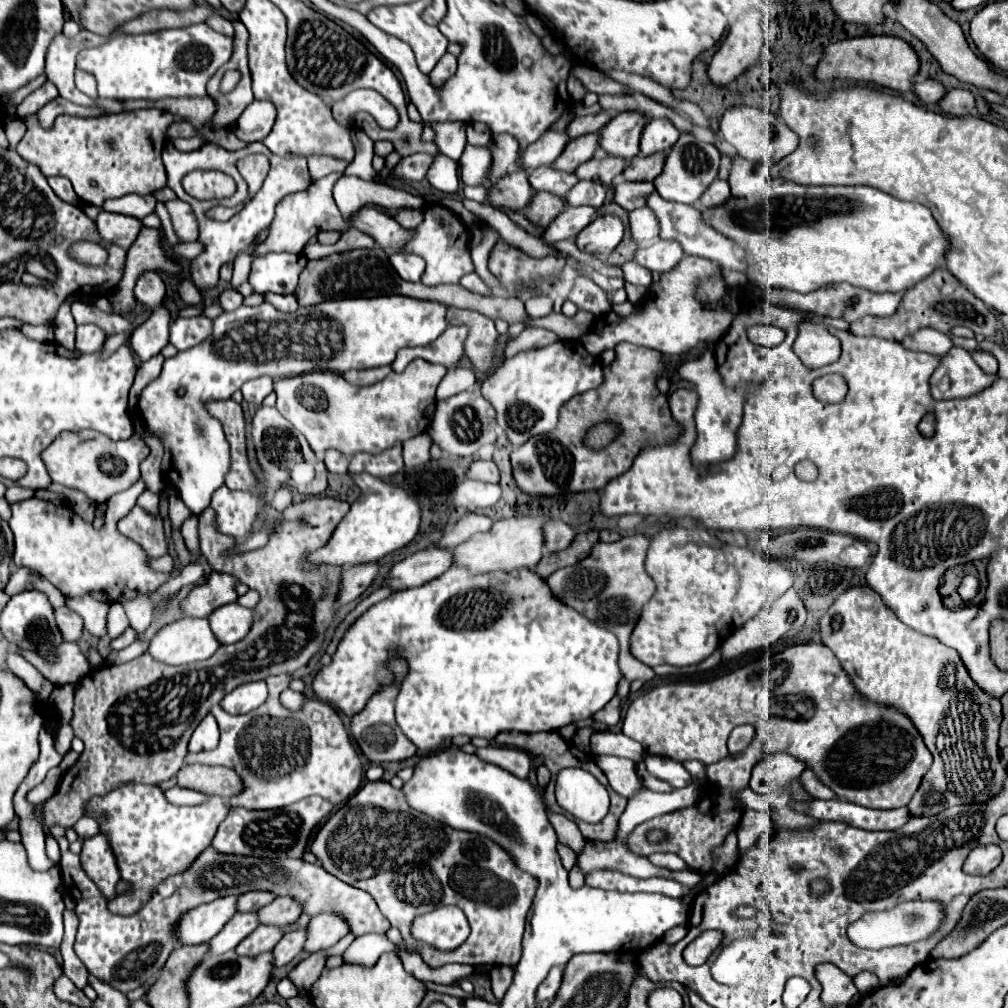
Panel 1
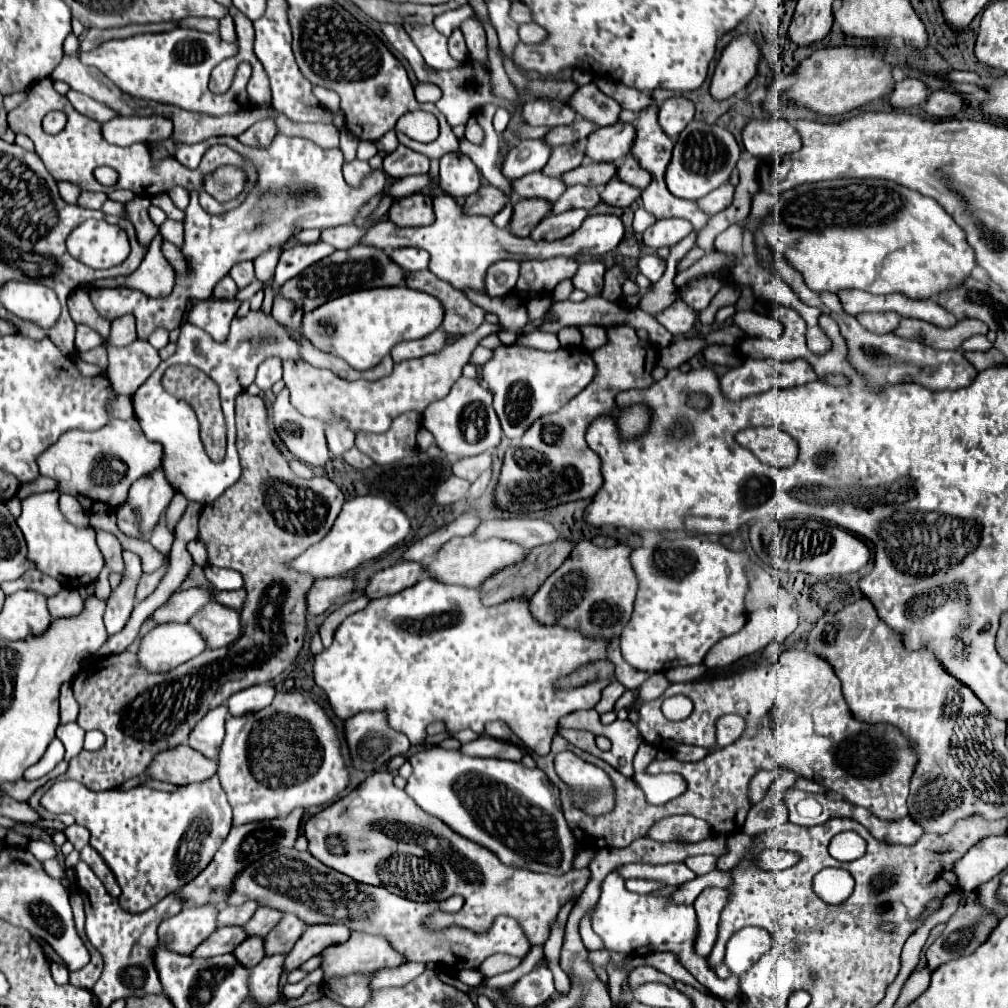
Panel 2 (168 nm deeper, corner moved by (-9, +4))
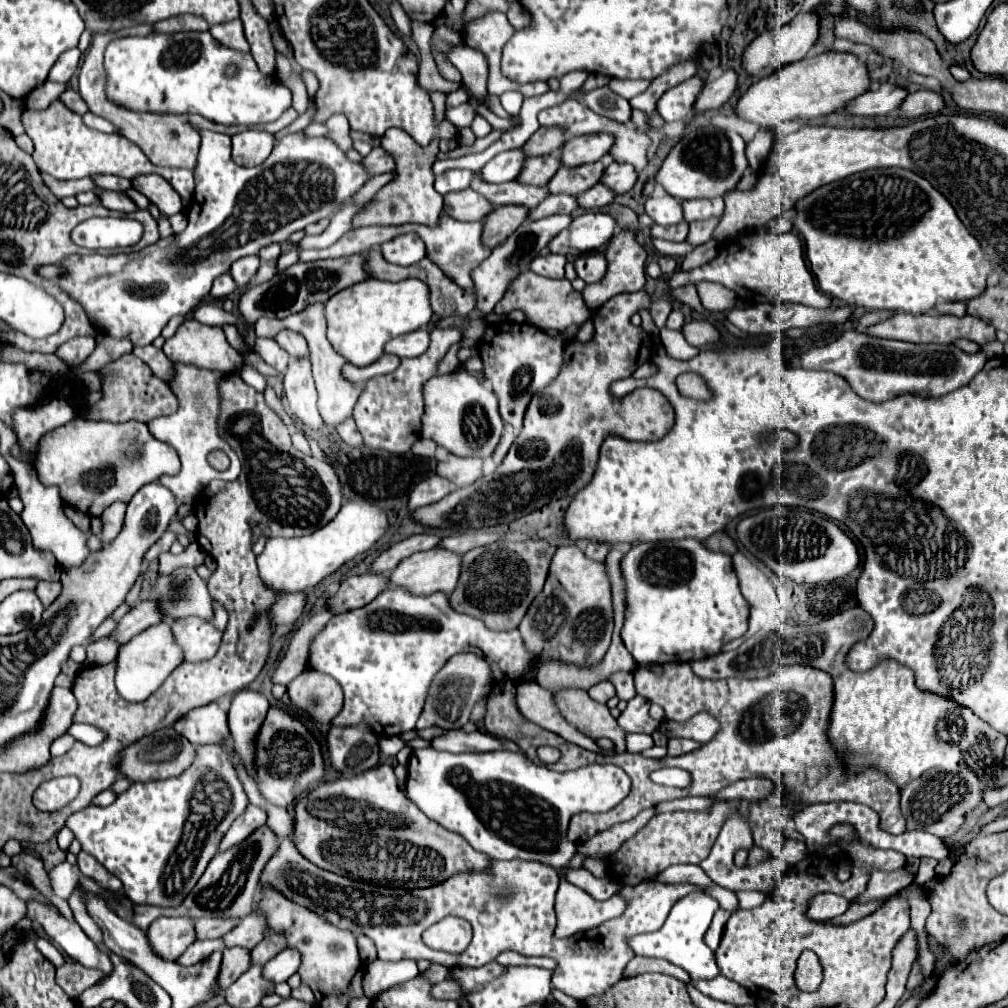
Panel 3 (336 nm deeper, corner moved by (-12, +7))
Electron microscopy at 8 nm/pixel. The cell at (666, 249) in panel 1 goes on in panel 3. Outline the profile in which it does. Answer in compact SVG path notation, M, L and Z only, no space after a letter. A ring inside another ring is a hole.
M668 194L650 196L646 200L646 204L644 204L644 210L656 224L662 224L662 226L678 224L678 222L684 220L680 202L676 198L672 198L672 196L668 196Z

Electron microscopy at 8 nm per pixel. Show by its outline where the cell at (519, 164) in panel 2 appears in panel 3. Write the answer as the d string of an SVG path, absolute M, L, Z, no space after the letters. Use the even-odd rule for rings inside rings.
M514 148L508 152L502 152L498 156L494 156L482 170L482 180L490 182L490 184L500 184L500 182L508 182L514 180L520 174L520 168L524 164L524 154Z

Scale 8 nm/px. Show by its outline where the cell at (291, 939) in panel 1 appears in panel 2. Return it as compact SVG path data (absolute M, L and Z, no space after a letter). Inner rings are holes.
M287 953L267 955L257 967L251 969L249 991L259 1005L271 1005L279 999L279 977L283 973Z

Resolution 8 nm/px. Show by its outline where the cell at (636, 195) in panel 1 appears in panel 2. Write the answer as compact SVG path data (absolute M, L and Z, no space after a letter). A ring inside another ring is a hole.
M611 179L605 187L601 187L601 199L617 207L631 207L635 201L639 201L639 195L641 195L641 189L621 179Z

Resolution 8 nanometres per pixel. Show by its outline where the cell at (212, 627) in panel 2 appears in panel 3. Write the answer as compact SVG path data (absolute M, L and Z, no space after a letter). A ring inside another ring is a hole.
M200 618L178 620L172 624L172 636L180 644L186 662L202 662L218 652L222 632L214 628L212 622Z

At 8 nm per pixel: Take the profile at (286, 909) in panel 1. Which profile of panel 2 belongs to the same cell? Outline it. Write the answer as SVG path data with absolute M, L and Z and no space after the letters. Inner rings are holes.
M259 907L245 927L249 927L249 935L267 935L281 921L281 917L283 917L283 911L279 909Z

